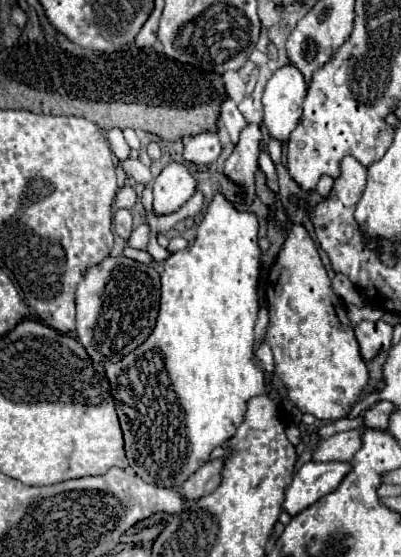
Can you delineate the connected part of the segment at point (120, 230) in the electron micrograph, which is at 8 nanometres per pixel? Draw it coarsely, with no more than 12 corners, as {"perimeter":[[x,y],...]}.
{"perimeter":[[117,210],[115,232],[127,240],[131,234],[131,214]]}

